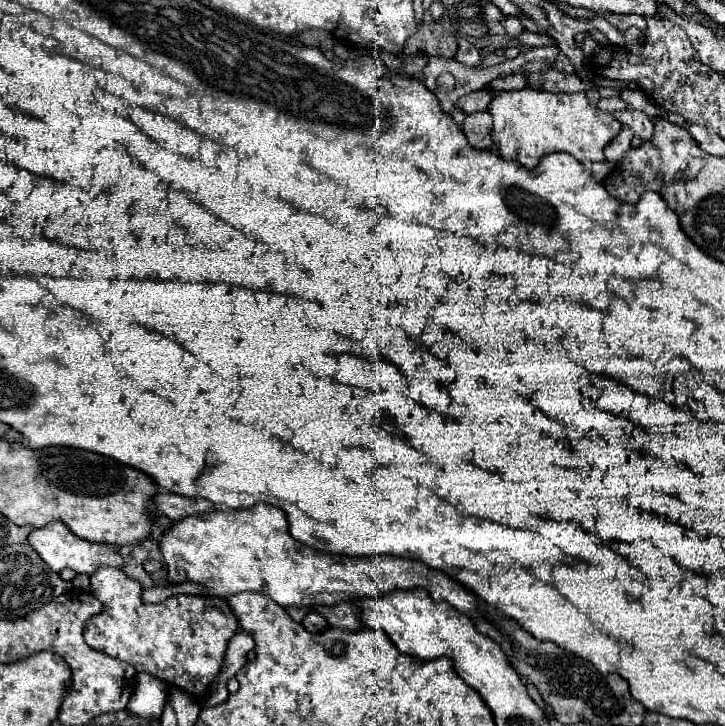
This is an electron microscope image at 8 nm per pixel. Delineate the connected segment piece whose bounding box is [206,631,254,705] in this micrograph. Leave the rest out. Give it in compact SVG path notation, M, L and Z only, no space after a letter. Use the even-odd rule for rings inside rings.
M238 631L236 637L230 639L230 645L228 645L228 653L224 657L224 669L220 671L218 679L216 679L216 685L210 693L210 699L206 701L206 705L218 705L220 703L220 697L228 697L226 693L226 681L230 677L236 675L236 671L246 663L246 653L254 649L254 639L252 639L252 633L244 633L244 631Z

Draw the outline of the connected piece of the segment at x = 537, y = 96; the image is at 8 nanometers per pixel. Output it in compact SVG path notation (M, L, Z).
M500 91L490 103L490 115L494 117L492 139L500 143L500 155L504 159L516 159L526 169L538 167L538 161L550 153L570 153L578 161L604 161L604 147L622 131L622 123L612 113L602 113L590 105L586 93L548 93L548 91Z

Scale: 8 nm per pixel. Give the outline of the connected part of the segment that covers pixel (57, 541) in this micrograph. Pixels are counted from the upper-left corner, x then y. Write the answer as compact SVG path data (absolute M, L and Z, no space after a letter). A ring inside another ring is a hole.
M54 521L50 525L44 525L42 529L34 529L28 535L28 541L34 547L34 551L56 573L60 573L64 567L72 567L78 573L92 575L100 565L108 565L108 567L122 567L124 565L124 561L122 561L122 557L120 557L120 553L118 553L116 547L104 545L104 543L88 543L88 541L76 537L74 533L70 533L70 529L66 529L66 525L62 521Z

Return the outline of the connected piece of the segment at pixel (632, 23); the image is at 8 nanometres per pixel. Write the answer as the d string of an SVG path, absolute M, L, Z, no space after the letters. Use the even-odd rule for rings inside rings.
M606 13L606 15L600 15L600 17L610 21L620 31L626 31L628 27L638 27L642 31L646 29L646 19L638 17L638 15L612 15L612 13Z

